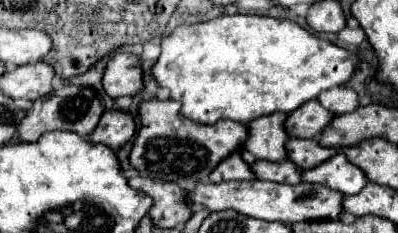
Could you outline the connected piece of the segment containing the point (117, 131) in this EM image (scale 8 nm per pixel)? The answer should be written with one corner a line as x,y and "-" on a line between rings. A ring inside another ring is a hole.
113,108
113,110
105,110
97,130
91,134
91,140
103,142
109,148
117,150
117,146
123,146
127,140
133,138
135,130
137,126
135,126
133,114
127,110

